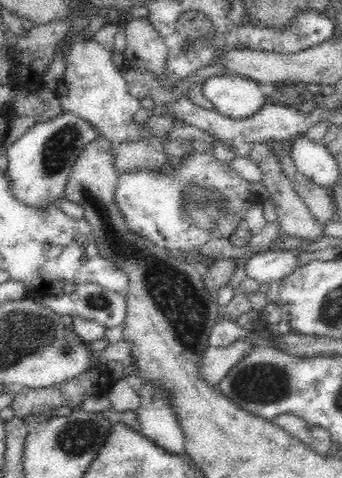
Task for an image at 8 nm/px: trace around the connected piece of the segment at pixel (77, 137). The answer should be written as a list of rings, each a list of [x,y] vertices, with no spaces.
[[[62,110],[46,122],[36,123],[6,149],[8,170],[5,178],[8,178],[13,198],[39,210],[62,198],[65,184],[81,150],[98,137],[97,129],[88,120],[70,111]]]

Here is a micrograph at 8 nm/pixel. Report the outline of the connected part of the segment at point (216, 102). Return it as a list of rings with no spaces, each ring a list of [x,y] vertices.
[[[230,74],[212,75],[208,77],[202,86],[202,94],[206,100],[210,100],[216,112],[222,116],[233,119],[243,119],[252,116],[266,103],[265,95],[256,86],[256,81],[248,80],[244,76],[234,76]]]

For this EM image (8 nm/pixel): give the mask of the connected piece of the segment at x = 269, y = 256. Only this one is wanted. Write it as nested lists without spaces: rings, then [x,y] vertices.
[[[276,249],[254,253],[244,261],[245,278],[252,278],[261,284],[283,278],[294,271],[298,251],[278,251]]]

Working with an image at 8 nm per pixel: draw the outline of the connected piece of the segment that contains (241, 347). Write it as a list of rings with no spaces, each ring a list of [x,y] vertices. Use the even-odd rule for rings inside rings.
[[[240,338],[227,348],[209,347],[199,367],[203,380],[211,386],[219,386],[222,378],[230,372],[236,362],[242,360],[244,354],[250,352],[250,345]]]

